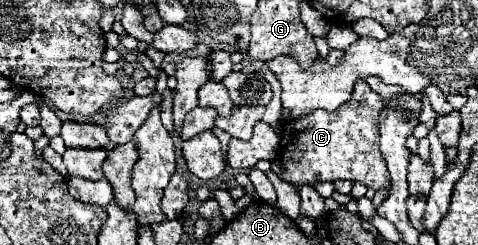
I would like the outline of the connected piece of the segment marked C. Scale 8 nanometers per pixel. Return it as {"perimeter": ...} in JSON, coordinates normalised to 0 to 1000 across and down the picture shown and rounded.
{"perimeter":[[[749,327],[732,416],[703,457],[657,449],[628,490],[598,498],[590,522],[582,645],[594,678],[586,727],[615,759],[653,759],[669,735],[745,735],[782,776],[808,767],[816,718],[791,604],[791,457],[803,424],[799,392],[778,376],[762,327]]]}

